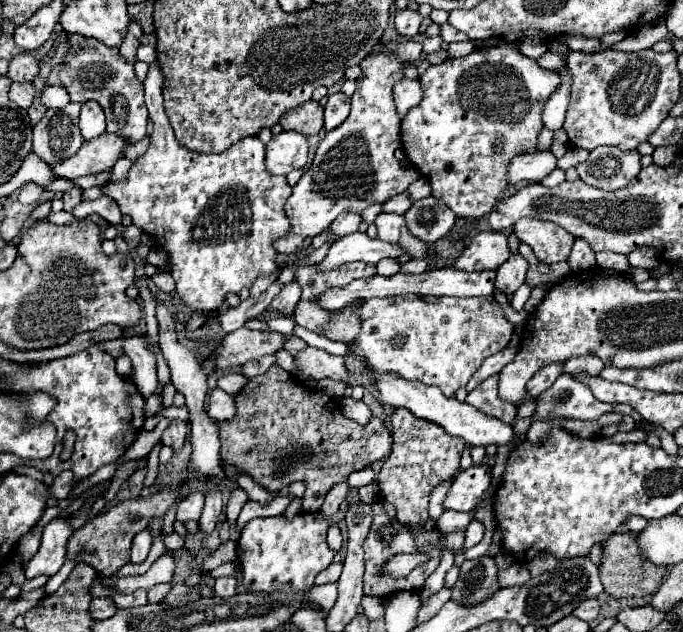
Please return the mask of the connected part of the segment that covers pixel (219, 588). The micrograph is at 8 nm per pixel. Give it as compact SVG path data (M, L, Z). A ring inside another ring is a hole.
M226 576L226 578L216 578L214 592L220 598L228 598L236 594L236 576Z

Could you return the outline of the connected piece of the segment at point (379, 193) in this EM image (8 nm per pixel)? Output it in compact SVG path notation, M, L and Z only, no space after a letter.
M386 42L384 44L388 52L378 52L378 54L368 54L360 68L362 74L356 79L356 91L351 96L350 116L344 120L344 124L340 124L338 128L334 128L332 132L328 132L324 136L324 140L320 142L314 162L312 166L304 172L304 176L298 180L298 184L292 188L290 198L286 200L286 216L290 220L290 232L286 236L280 236L274 242L274 248L278 254L292 254L296 250L300 250L306 244L306 238L314 238L318 234L322 234L340 212L356 212L360 214L364 208L368 208L370 204L384 204L388 198L402 194L404 190L408 190L408 186L420 178L420 174L416 174L414 168L402 168L400 162L396 160L394 152L400 146L400 116L396 112L394 100L392 100L392 88L398 82L398 78L404 78L404 68L410 66L410 62L416 62L422 58L422 44L420 42Z

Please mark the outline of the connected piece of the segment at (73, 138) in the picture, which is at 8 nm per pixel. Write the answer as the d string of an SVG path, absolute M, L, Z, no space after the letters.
M68 104L60 110L50 108L34 126L34 152L48 164L66 160L78 152L84 138L78 128L80 104Z

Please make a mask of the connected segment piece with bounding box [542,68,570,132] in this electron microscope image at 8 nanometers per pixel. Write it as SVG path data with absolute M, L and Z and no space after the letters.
M568 68L558 70L558 74L562 76L564 82L552 94L552 98L546 102L546 108L544 108L544 114L542 114L544 126L550 128L552 132L556 132L556 130L562 128L564 114L566 114L566 108L568 108L568 98L570 98L570 74L568 74Z

